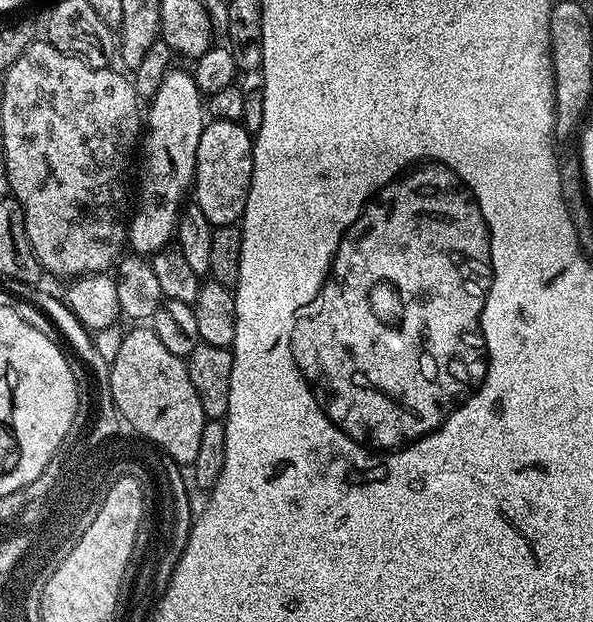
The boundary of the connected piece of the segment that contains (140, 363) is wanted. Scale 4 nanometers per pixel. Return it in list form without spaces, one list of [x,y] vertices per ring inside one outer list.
[[[151,326],[133,327],[133,331],[124,331],[118,357],[114,357],[113,361],[116,367],[113,375],[116,399],[119,399],[120,407],[128,411],[129,419],[140,427],[140,431],[144,431],[153,447],[161,452],[164,450],[171,462],[195,464],[206,420],[202,401],[190,381],[188,364],[158,341]]]

